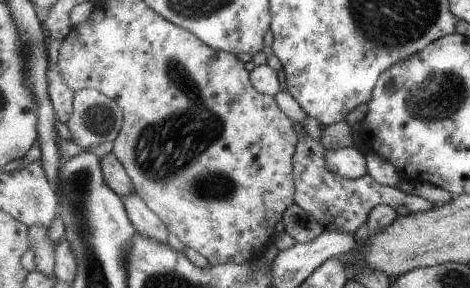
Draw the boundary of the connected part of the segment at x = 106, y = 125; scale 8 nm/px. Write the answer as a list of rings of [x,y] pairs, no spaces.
[[[86,88],[75,92],[73,112],[66,124],[72,140],[82,149],[116,141],[125,122],[125,111],[116,99]]]

